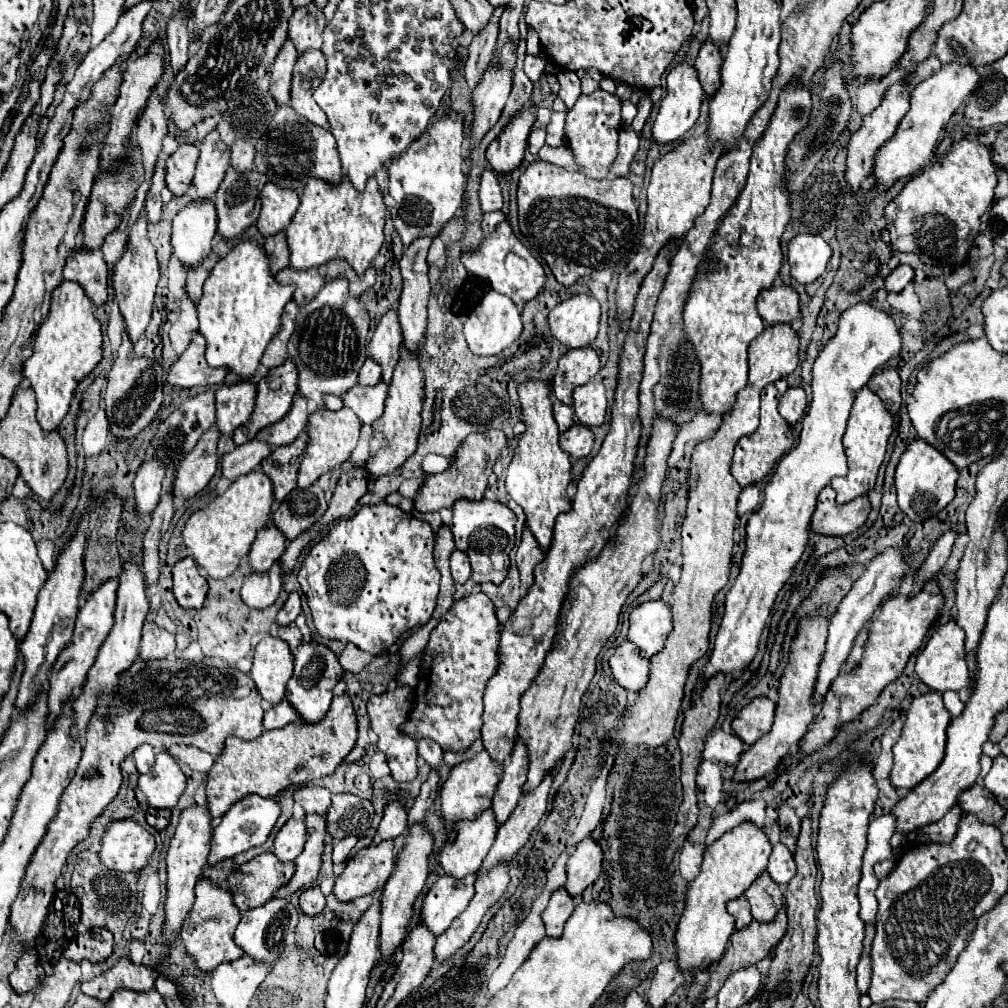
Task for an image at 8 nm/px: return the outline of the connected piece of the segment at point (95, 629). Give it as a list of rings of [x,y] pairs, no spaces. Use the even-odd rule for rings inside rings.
[[[117,578],[105,580],[101,586],[91,590],[85,604],[79,608],[77,620],[75,620],[75,630],[73,630],[73,640],[61,650],[57,662],[53,664],[51,676],[49,676],[49,682],[51,682],[51,686],[49,686],[49,710],[51,712],[49,712],[47,724],[53,724],[53,720],[61,714],[63,700],[69,700],[71,696],[77,696],[81,692],[81,686],[87,678],[87,672],[95,662],[95,654],[97,654],[99,646],[103,644],[103,638],[107,638],[107,630],[111,630],[111,610],[115,610],[115,586],[117,584],[119,584]]]

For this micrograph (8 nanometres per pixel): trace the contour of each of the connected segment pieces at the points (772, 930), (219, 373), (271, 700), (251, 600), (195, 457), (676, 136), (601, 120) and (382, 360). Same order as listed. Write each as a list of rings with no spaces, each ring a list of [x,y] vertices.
[[[783,904],[783,908],[777,912],[777,916],[775,916],[773,922],[757,922],[757,920],[753,920],[747,928],[733,932],[731,938],[729,938],[729,944],[727,944],[727,950],[725,950],[723,958],[719,960],[717,968],[711,972],[711,982],[709,982],[707,990],[703,992],[701,1000],[707,1000],[707,998],[717,996],[719,988],[723,986],[725,978],[727,978],[731,972],[741,970],[741,968],[747,968],[747,966],[751,966],[751,964],[757,964],[759,960],[763,960],[763,958],[771,952],[771,948],[775,948],[775,946],[781,942],[785,930],[787,930],[787,916],[785,916],[785,904]]]
[[[197,332],[189,348],[179,356],[179,360],[169,368],[167,380],[171,384],[193,388],[193,386],[221,386],[229,370],[225,366],[211,368],[205,360],[205,338]]]
[[[265,636],[255,646],[253,668],[249,676],[253,678],[257,692],[267,706],[275,706],[285,698],[285,686],[293,674],[293,656],[289,646],[275,636]]]
[[[275,562],[275,566],[271,566],[269,570],[261,574],[251,572],[245,578],[241,588],[241,598],[251,608],[267,608],[279,598],[281,584],[283,584],[283,570],[279,562]]]
[[[211,426],[203,438],[195,444],[195,448],[183,458],[183,462],[177,468],[175,482],[173,482],[173,494],[177,498],[193,498],[197,492],[201,492],[209,480],[213,478],[217,470],[217,442],[219,442],[219,430],[217,426]]]
[[[677,62],[677,66],[667,74],[667,94],[661,100],[661,106],[659,106],[659,112],[651,130],[653,142],[671,144],[671,142],[681,140],[697,122],[701,102],[703,102],[703,88],[699,86],[699,80],[695,78],[695,68],[685,66],[683,62]]]
[[[597,90],[589,96],[581,96],[579,102],[567,112],[565,144],[571,148],[575,164],[587,178],[605,180],[609,168],[617,158],[617,136],[621,128],[621,100],[615,94]]]
[[[391,310],[387,312],[375,332],[373,332],[373,338],[371,338],[371,344],[369,344],[369,356],[371,360],[375,360],[379,366],[381,366],[381,378],[385,384],[389,384],[391,380],[391,374],[393,374],[393,368],[399,360],[399,346],[401,346],[401,330],[399,330],[399,320],[397,320],[397,310]]]

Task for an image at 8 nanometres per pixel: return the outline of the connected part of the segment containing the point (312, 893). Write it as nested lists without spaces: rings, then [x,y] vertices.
[[[313,886],[313,888],[303,890],[299,896],[299,906],[301,906],[303,914],[307,914],[307,916],[319,914],[325,908],[325,896],[323,896],[321,888]]]

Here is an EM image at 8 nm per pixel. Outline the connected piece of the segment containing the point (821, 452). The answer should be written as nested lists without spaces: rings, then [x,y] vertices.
[[[859,302],[843,312],[837,334],[821,350],[813,364],[813,400],[807,416],[803,418],[799,444],[781,458],[775,474],[765,486],[761,508],[753,512],[747,522],[747,548],[743,554],[741,572],[725,596],[725,614],[709,664],[703,668],[705,680],[717,676],[719,672],[735,680],[753,662],[763,626],[777,600],[777,594],[789,580],[795,564],[807,548],[817,496],[831,482],[831,478],[847,474],[847,458],[841,440],[847,428],[855,392],[869,382],[879,366],[899,352],[901,336],[893,314],[875,310],[867,302]]]

